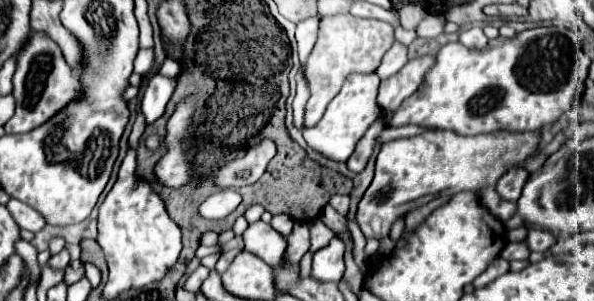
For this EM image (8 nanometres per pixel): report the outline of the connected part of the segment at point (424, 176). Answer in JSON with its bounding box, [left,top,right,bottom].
[357,131,539,239]

